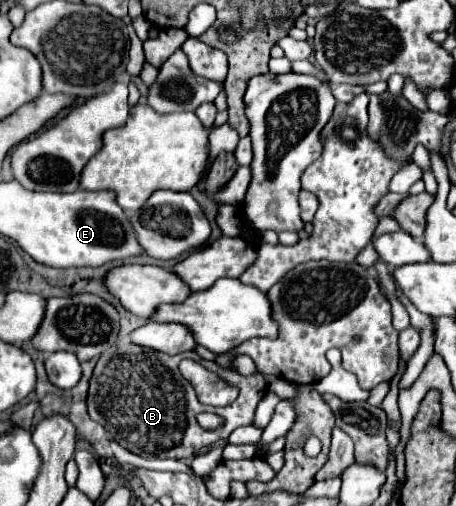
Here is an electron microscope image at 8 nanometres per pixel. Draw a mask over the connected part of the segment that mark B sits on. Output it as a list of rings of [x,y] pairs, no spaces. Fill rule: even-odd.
[[[135,343],[103,353],[91,377],[87,399],[89,415],[93,421],[101,425],[113,425],[119,433],[129,435],[133,449],[145,453],[147,457],[161,459],[187,459],[197,455],[199,449],[209,447],[219,439],[227,439],[233,429],[251,425],[257,403],[267,393],[265,379],[261,375],[243,377],[237,373],[237,387],[241,389],[237,401],[227,407],[201,407],[191,383],[179,373],[179,361],[185,357],[199,359],[197,353],[181,353],[171,357],[155,349],[139,347]],[[201,411],[221,415],[225,423],[213,431],[203,429],[195,419]]]

